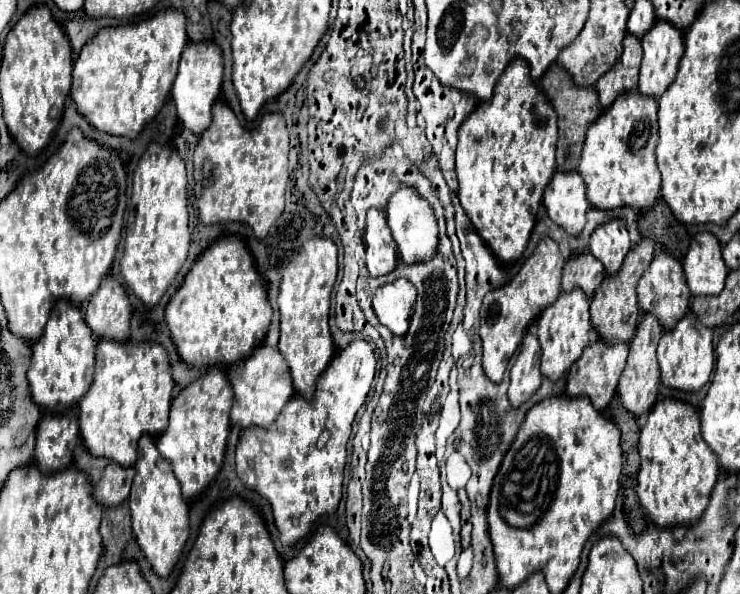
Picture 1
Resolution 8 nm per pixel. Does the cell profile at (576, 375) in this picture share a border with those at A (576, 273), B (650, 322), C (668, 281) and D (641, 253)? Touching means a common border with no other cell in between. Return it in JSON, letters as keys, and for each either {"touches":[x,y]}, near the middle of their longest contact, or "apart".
{"A":"apart","B":{"touches":[623,367]},"C":"apart","D":{"touches":[613,341]}}

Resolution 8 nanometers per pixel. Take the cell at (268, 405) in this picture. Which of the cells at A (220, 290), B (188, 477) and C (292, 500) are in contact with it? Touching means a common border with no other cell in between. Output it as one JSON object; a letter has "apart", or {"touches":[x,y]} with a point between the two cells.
{"A":{"touches":[250,352]},"B":{"touches":[231,401]},"C":{"touches":[274,418]}}

